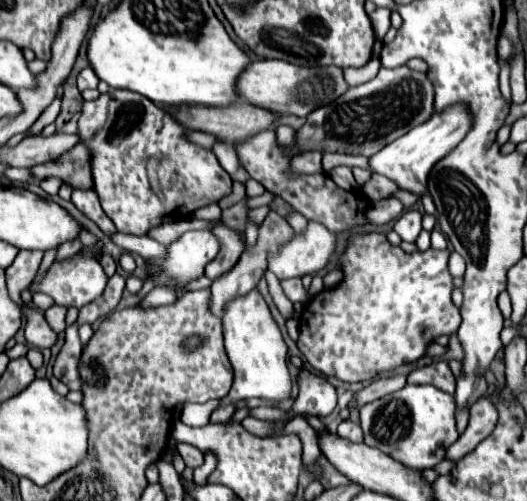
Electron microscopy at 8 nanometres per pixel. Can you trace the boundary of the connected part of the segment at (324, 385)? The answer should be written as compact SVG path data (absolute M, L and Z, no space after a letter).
M300 368L296 384L298 384L298 398L292 408L294 412L328 416L336 408L336 390L322 376L316 376L306 368Z

